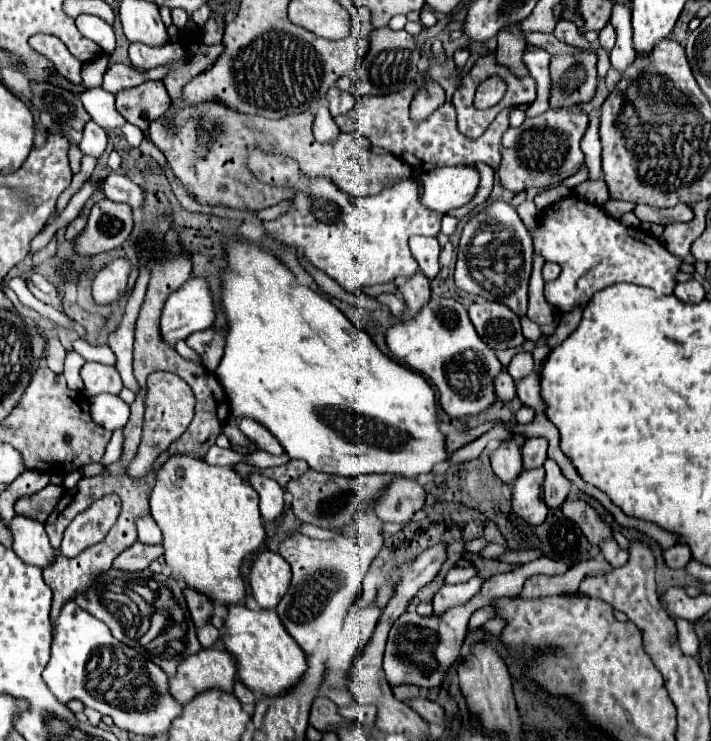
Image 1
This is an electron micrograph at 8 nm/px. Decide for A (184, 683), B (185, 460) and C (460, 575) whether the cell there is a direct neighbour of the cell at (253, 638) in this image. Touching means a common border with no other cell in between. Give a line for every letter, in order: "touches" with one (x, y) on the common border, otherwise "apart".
A: touches (234, 661)
B: touches (234, 604)
C: apart

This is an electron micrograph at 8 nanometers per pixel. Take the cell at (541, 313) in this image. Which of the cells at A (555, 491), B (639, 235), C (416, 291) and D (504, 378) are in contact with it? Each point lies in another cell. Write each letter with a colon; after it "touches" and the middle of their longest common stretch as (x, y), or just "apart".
A: apart
B: touches (544, 295)
C: apart
D: apart

